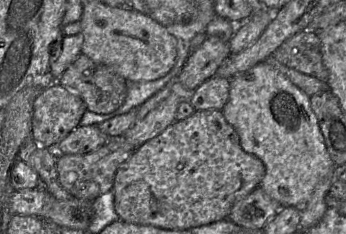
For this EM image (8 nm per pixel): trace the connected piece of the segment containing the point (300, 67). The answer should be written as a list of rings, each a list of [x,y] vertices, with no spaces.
[[[302,30],[284,41],[272,54],[280,63],[303,74],[327,81],[329,73],[320,50],[317,32]]]

